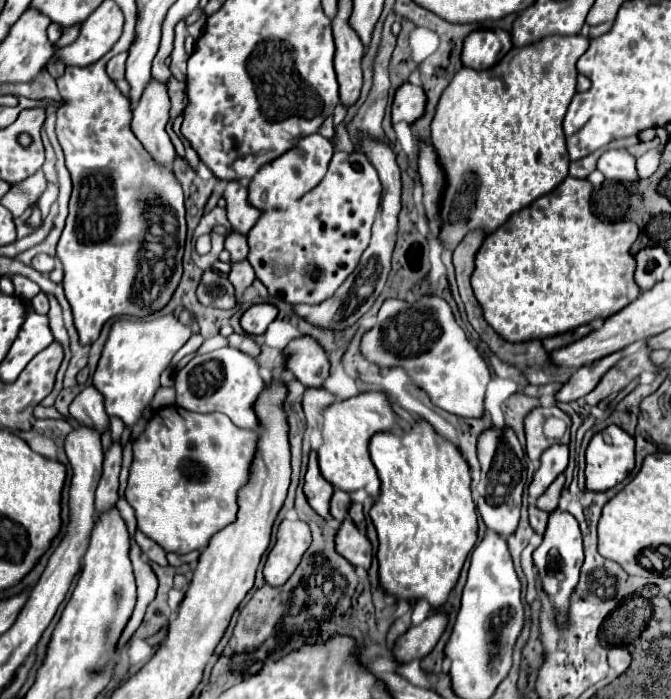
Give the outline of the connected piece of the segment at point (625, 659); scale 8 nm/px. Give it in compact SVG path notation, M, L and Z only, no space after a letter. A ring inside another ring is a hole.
M613 647L613 649L609 649L607 659L609 659L609 667L617 675L621 675L629 667L629 663L631 663L631 655L629 655L627 647Z

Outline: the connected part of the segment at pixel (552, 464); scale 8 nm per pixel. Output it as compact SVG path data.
M551 445L541 455L541 465L535 471L535 477L529 485L529 497L535 501L543 491L557 479L559 473L565 471L569 459L569 447L567 445Z

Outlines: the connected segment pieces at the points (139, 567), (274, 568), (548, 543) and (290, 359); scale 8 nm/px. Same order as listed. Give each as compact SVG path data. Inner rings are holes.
M131 549L131 561L133 561L133 573L135 573L135 581L137 581L137 605L131 615L131 621L127 623L127 629L123 631L123 637L119 639L119 645L125 645L133 637L133 633L137 631L137 627L143 621L147 605L157 595L157 575L149 567L149 563L139 559L139 553L133 549Z
M283 519L277 531L277 543L269 551L263 567L265 581L273 587L283 585L299 565L309 543L311 543L311 531L307 523Z
M559 511L551 513L547 531L543 535L543 543L533 553L533 563L539 571L541 587L547 593L549 603L553 607L555 625L559 629L567 629L569 627L567 613L569 613L569 605L571 605L571 595L575 591L575 585L579 583L579 569L583 565L583 539L581 539L581 531L579 531L579 525L573 515L559 513Z
M313 337L293 339L285 349L285 359L289 371L305 385L305 387L323 387L329 377L331 363L325 349Z

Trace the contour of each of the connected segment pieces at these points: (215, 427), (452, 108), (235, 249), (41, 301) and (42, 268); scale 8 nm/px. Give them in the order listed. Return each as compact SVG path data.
M177 405L153 413L143 433L133 443L133 463L127 483L127 499L135 509L139 531L147 533L165 551L191 553L205 549L209 539L225 525L235 521L237 489L247 481L247 469L255 455L257 433L239 429L223 413L193 413Z
M553 35L553 37L545 37L541 39L539 43L533 43L531 47L521 47L521 49L511 49L493 69L487 69L487 71L473 71L473 69L461 69L453 81L449 83L449 87L443 91L443 97L439 99L439 105L437 105L437 113L433 117L433 123L431 123L431 145L435 147L435 153L437 153L437 159L439 159L439 165L441 169L445 171L445 189L443 189L443 195L441 195L441 229L439 229L439 239L445 247L451 247L455 249L463 237L469 233L469 231L475 231L475 229L481 229L485 235L491 235L493 231L497 231L515 211L521 211L525 209L527 205L531 205L535 199L539 199L541 195L547 195L551 193L567 175L569 175L569 155L567 155L567 149L565 149L565 135L563 135L563 129L561 129L561 121L563 121L563 115L575 95L575 85L577 85L577 59L589 49L589 37L579 37L579 35L569 35L569 37L561 37L561 35Z
M231 231L225 239L225 249L231 253L231 261L241 261L247 257L249 253L249 245L247 245L247 237L237 233L237 231Z
M41 291L31 299L31 303L36 313L46 315L49 311L49 300L47 295Z
M35 255L33 261L31 261L31 267L43 275L49 275L51 269L55 267L55 259L49 257L49 255Z

